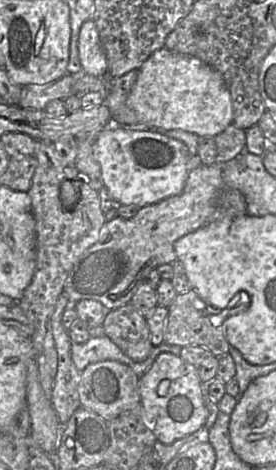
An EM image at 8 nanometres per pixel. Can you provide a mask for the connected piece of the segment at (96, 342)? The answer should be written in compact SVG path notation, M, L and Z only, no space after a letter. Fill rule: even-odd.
M106 335L90 337L84 343L71 343L70 354L76 368L82 371L88 364L115 360L128 365L138 376L141 376L162 352L179 355L181 346L162 343L154 346L150 355L143 361L136 362L123 353L123 351Z

